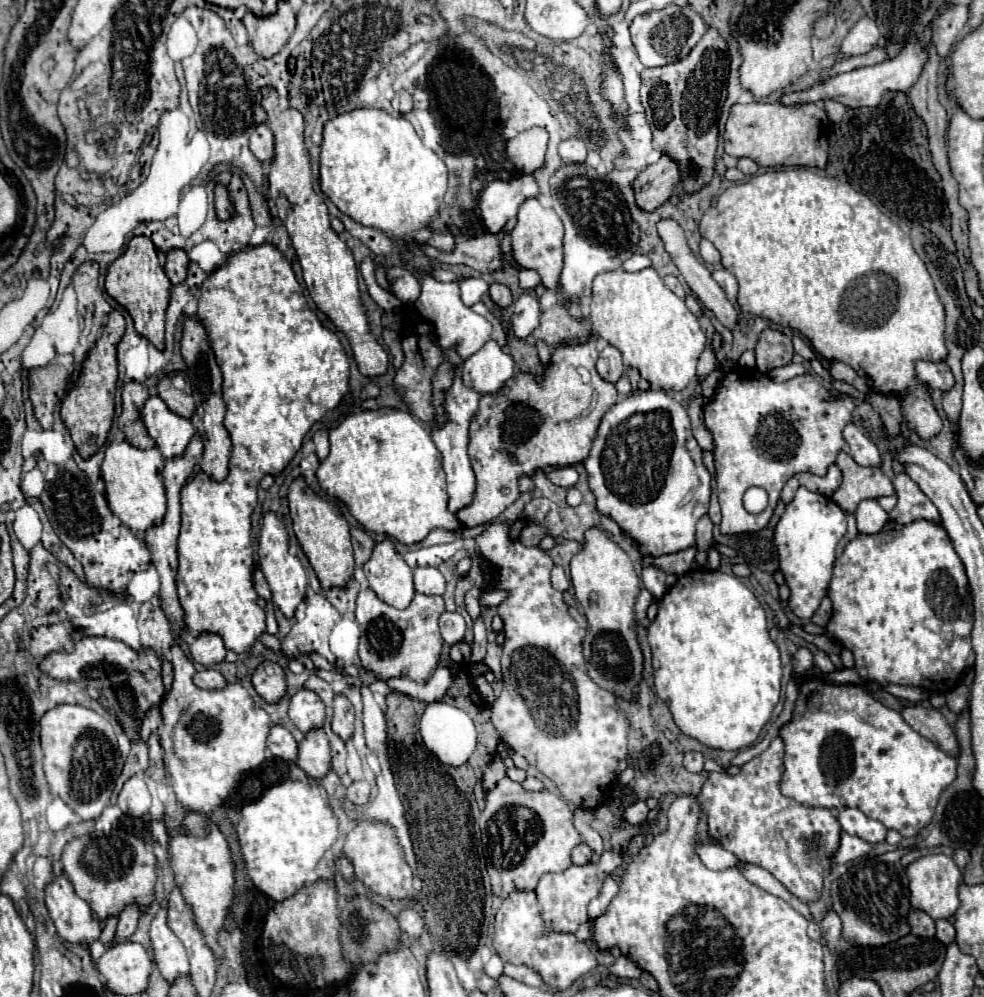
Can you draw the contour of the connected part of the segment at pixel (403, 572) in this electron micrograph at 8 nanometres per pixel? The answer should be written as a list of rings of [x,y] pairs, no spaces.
[[[390,540],[376,544],[372,558],[362,568],[370,588],[382,602],[394,608],[406,608],[412,602],[416,594],[412,568],[394,550]]]

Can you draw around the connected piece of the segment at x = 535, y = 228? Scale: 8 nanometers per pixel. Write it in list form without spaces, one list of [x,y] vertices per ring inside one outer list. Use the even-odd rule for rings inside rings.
[[[536,198],[526,200],[526,204],[522,204],[522,208],[518,212],[518,222],[516,222],[514,230],[510,232],[514,260],[522,268],[536,270],[542,276],[542,286],[548,290],[556,288],[556,282],[558,282],[558,276],[562,270],[562,260],[564,260],[562,236],[564,236],[564,228],[562,228],[558,214],[552,208],[542,206]]]

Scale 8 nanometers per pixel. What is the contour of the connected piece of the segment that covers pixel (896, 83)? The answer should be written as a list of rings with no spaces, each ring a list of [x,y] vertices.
[[[928,28],[922,36],[918,36],[916,42],[910,40],[910,44],[906,44],[906,48],[902,48],[902,52],[894,60],[886,60],[886,62],[876,64],[876,66],[858,68],[858,70],[852,70],[852,72],[846,72],[846,74],[830,76],[828,80],[816,82],[808,90],[782,94],[778,98],[778,102],[784,104],[784,106],[802,106],[802,104],[816,104],[816,102],[824,102],[824,100],[838,100],[844,106],[852,106],[852,108],[874,108],[878,104],[882,92],[886,92],[886,90],[908,92],[912,88],[912,84],[918,80],[918,76],[922,72],[922,66],[924,66],[924,62],[928,58],[926,46],[930,42],[932,42],[932,32]]]

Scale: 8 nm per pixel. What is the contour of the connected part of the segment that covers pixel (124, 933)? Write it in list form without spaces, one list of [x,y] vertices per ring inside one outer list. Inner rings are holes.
[[[126,906],[122,912],[120,912],[120,916],[118,916],[118,928],[116,928],[116,938],[120,938],[120,940],[126,940],[126,938],[130,938],[132,934],[134,934],[134,930],[136,930],[136,922],[138,922],[138,918],[140,918],[140,910],[138,910],[138,906]]]

